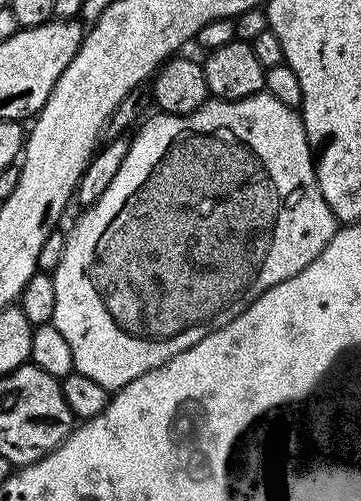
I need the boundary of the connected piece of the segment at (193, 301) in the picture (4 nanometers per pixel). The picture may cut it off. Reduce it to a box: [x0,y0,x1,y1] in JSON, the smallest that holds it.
[51,91,339,390]

